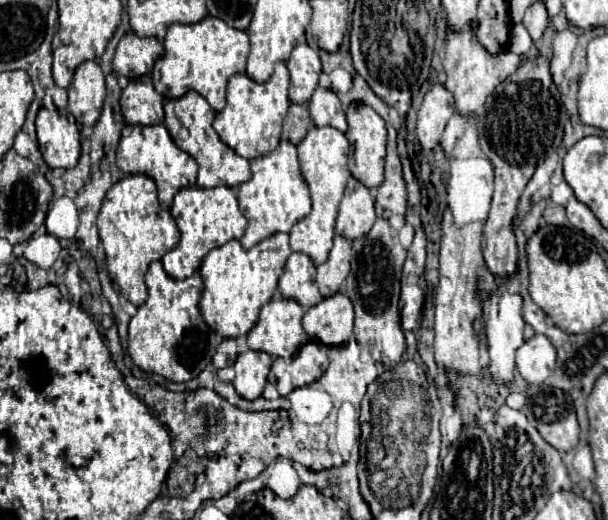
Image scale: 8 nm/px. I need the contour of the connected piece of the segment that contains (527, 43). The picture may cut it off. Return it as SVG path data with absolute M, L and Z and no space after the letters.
M516 23L510 31L510 43L508 43L508 49L516 55L524 55L528 49L532 47L532 39L526 31L526 27L522 23Z

